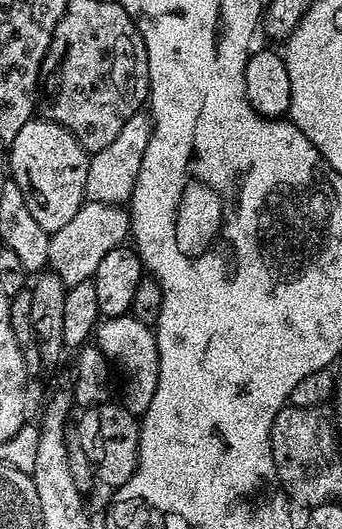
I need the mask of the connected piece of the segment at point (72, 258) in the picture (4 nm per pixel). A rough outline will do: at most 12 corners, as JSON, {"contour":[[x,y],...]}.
{"contour":[[85,201],[50,236],[49,269],[89,282],[131,237],[125,205]]}

